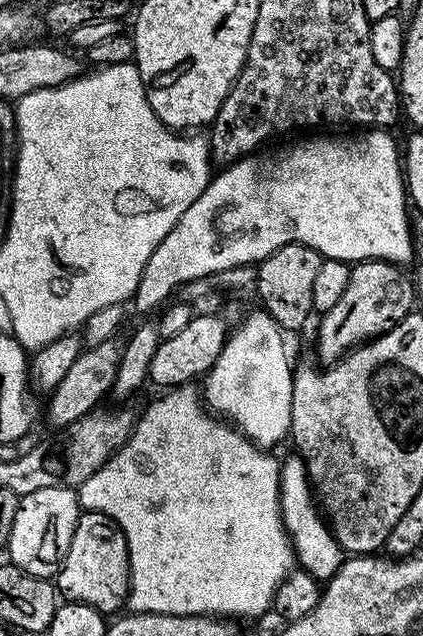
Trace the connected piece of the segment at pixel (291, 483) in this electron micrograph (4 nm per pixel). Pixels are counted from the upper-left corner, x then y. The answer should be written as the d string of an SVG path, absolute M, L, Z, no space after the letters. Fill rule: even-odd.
M291 455L288 461L284 460L279 466L279 506L283 526L291 538L291 547L297 554L298 564L316 579L334 577L345 560L345 554L317 508L311 482L307 480L307 469L298 455Z

